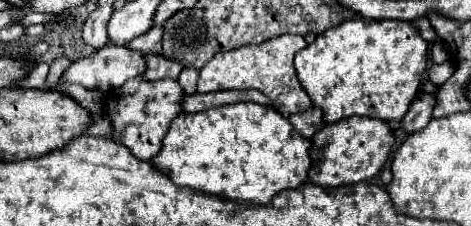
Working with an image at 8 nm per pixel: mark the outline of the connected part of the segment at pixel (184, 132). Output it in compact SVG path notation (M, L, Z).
M236 102L176 116L152 164L170 176L174 184L240 202L268 204L274 194L306 182L310 144L272 106Z

